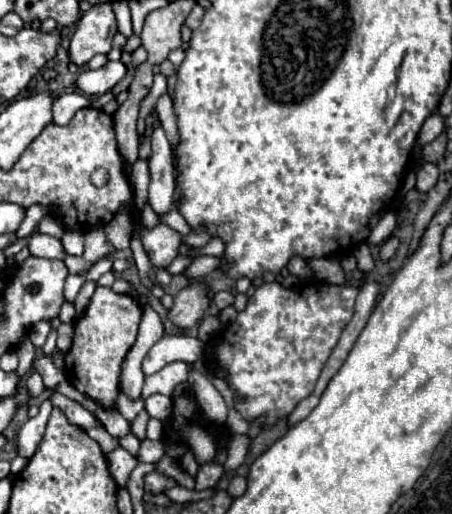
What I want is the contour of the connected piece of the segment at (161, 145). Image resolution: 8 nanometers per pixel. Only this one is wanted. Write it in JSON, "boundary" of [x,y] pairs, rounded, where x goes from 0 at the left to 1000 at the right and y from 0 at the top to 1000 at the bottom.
{"boundary":[[[343,247],[334,259],[334,356],[330,356],[330,399],[356,422],[387,407],[387,348],[383,348],[383,313],[378,313],[378,282],[356,247]]]}

